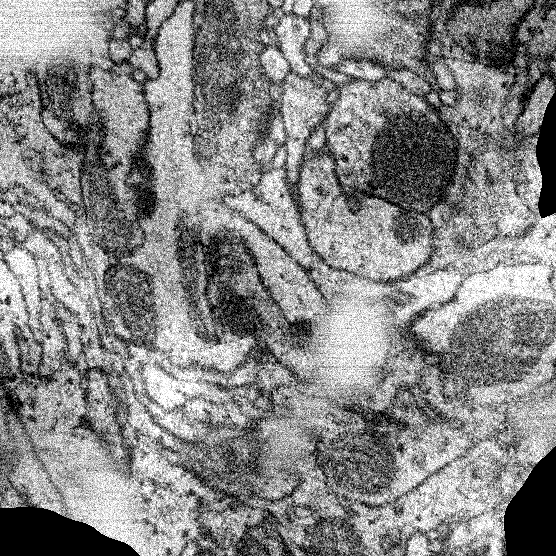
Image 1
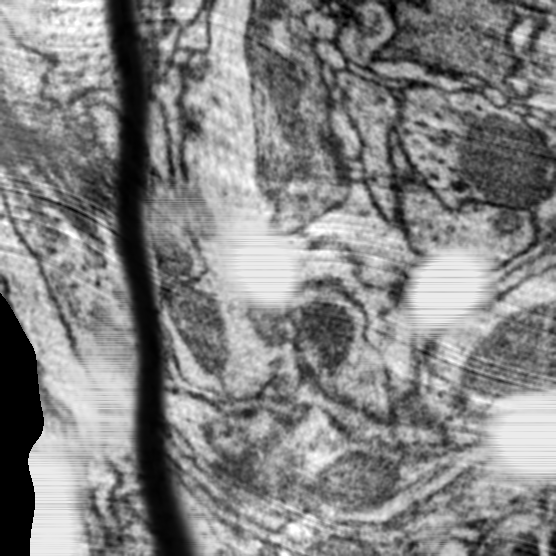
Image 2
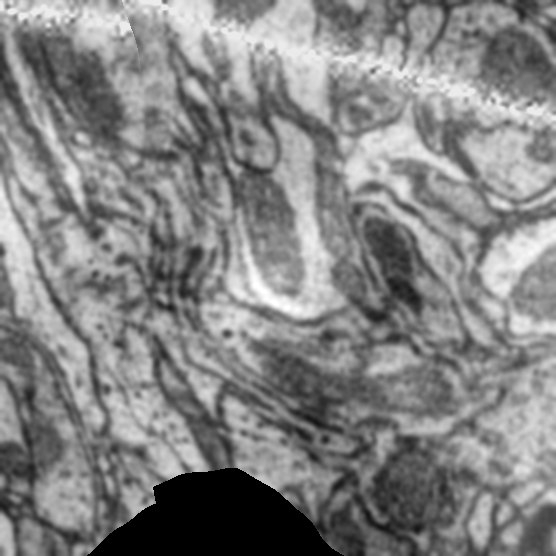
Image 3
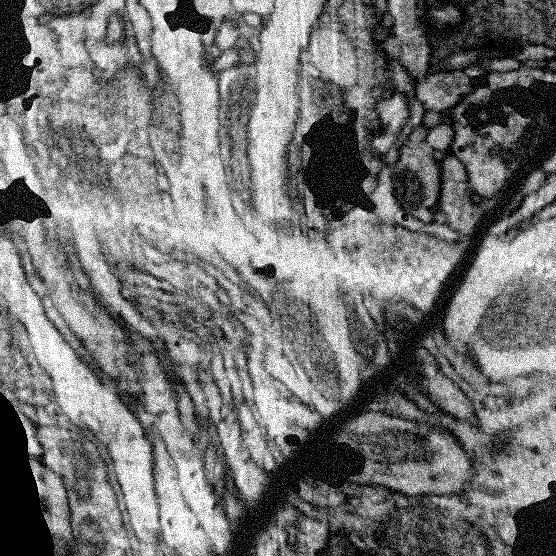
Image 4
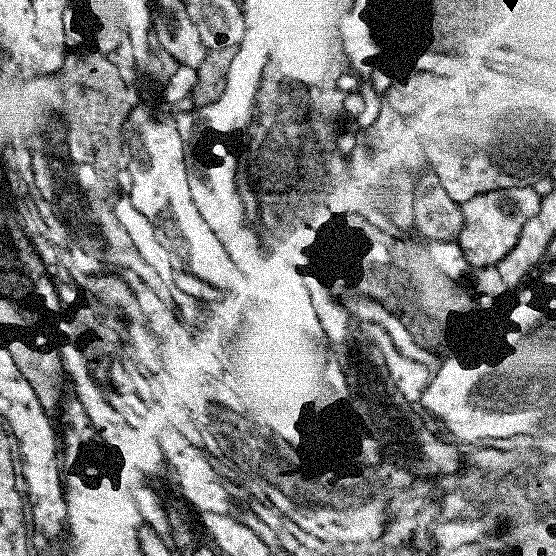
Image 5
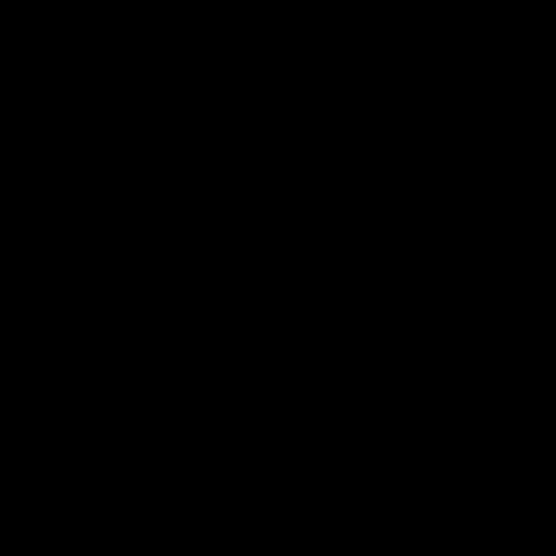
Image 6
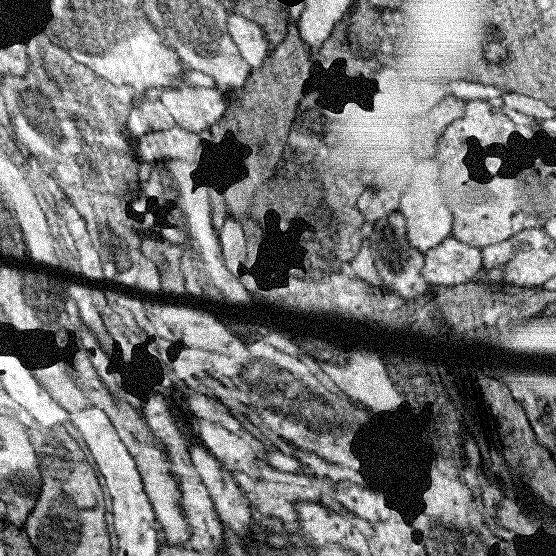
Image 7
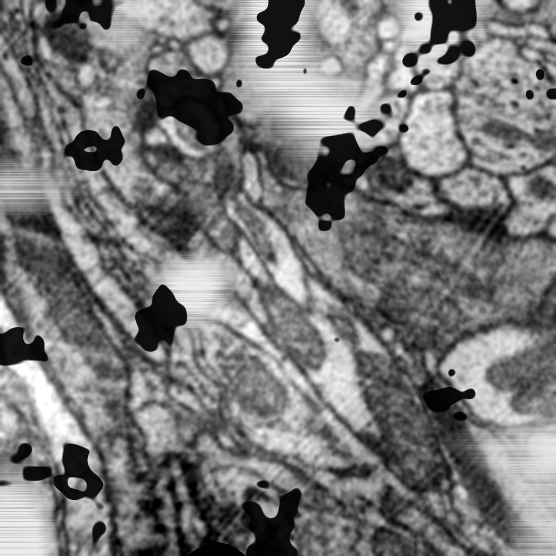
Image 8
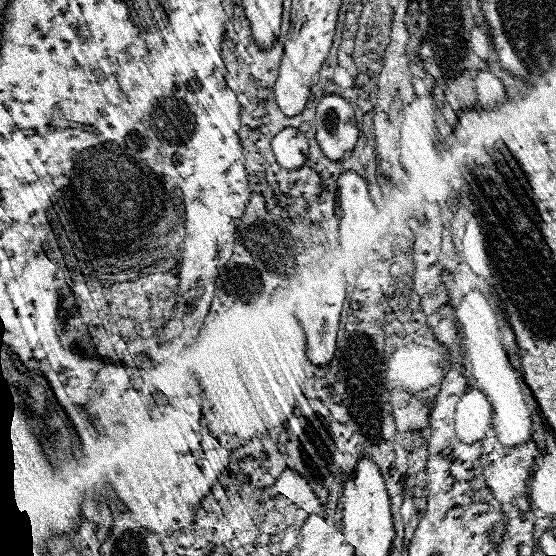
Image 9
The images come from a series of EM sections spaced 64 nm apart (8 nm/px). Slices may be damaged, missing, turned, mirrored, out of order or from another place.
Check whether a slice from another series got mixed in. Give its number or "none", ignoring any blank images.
9

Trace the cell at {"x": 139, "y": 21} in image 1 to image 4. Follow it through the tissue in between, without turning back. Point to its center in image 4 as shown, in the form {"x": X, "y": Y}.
{"x": 227, "y": 38}

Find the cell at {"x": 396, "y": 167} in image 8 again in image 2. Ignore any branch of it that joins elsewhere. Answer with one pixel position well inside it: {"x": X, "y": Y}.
{"x": 371, "y": 106}

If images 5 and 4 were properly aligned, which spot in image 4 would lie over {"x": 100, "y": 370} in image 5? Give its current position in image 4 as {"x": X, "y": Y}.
{"x": 193, "y": 364}

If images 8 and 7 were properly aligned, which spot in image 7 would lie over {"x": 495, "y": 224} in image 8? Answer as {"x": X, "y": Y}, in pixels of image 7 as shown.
{"x": 497, "y": 280}

